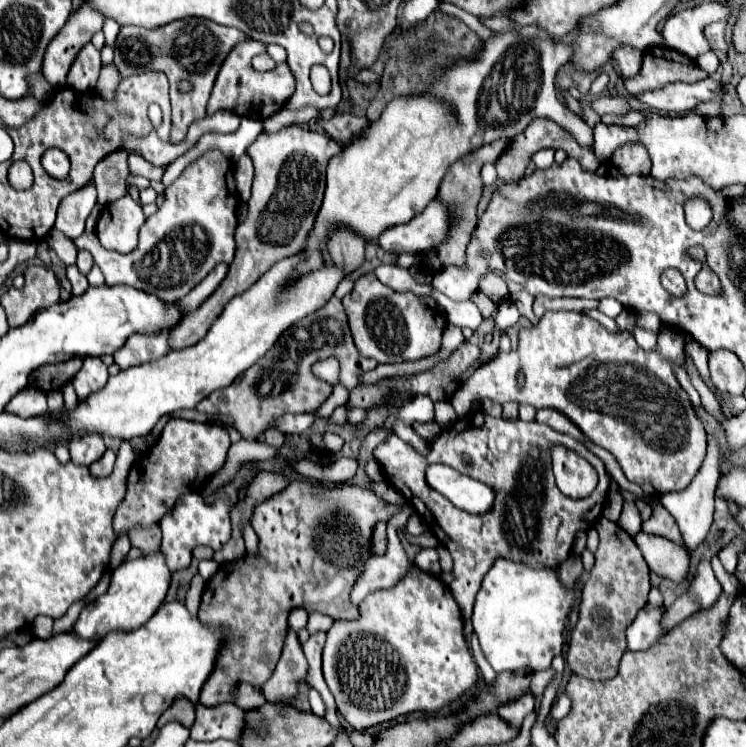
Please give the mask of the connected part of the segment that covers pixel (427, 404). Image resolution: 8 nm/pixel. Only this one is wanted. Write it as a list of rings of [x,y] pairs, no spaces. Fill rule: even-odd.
[[[416,395],[412,401],[408,401],[396,415],[388,417],[386,423],[382,427],[386,427],[388,431],[392,429],[392,423],[396,419],[402,419],[404,423],[412,425],[414,421],[420,421],[420,423],[426,423],[426,421],[432,421],[434,417],[434,401],[428,397],[428,395]]]

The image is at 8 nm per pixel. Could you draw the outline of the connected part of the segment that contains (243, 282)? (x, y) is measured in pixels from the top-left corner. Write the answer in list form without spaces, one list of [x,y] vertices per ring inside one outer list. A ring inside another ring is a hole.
[[[286,127],[278,133],[260,133],[246,151],[254,161],[256,175],[252,197],[248,201],[248,217],[236,227],[236,257],[220,287],[200,305],[200,309],[184,317],[176,329],[172,329],[170,349],[184,349],[198,343],[232,297],[250,289],[256,279],[264,275],[276,261],[296,255],[300,249],[304,249],[306,237],[314,225],[324,197],[328,161],[340,155],[342,147],[326,133]]]

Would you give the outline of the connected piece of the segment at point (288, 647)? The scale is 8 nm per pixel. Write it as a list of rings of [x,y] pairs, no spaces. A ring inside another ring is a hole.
[[[288,627],[282,657],[272,673],[272,677],[262,687],[266,701],[290,701],[294,697],[296,681],[304,679],[308,673],[308,661],[302,653],[302,643],[298,641],[296,631]]]

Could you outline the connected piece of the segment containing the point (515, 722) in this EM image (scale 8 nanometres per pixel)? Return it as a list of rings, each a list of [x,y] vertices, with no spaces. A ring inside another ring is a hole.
[[[528,693],[528,695],[524,695],[524,697],[520,697],[518,701],[514,701],[514,703],[508,703],[508,705],[502,705],[500,709],[498,709],[498,715],[512,725],[512,727],[516,727],[516,729],[520,729],[522,727],[522,721],[526,719],[526,715],[528,713],[532,713],[534,711],[534,697],[532,697],[532,693]]]

